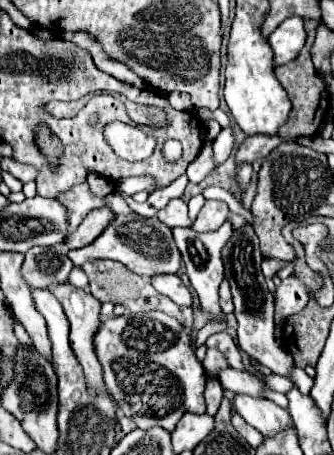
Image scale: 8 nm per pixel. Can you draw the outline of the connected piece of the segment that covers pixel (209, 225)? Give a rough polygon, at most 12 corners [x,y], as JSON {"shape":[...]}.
{"shape":[[207,200],[191,228],[215,232],[227,218],[225,202]]}

